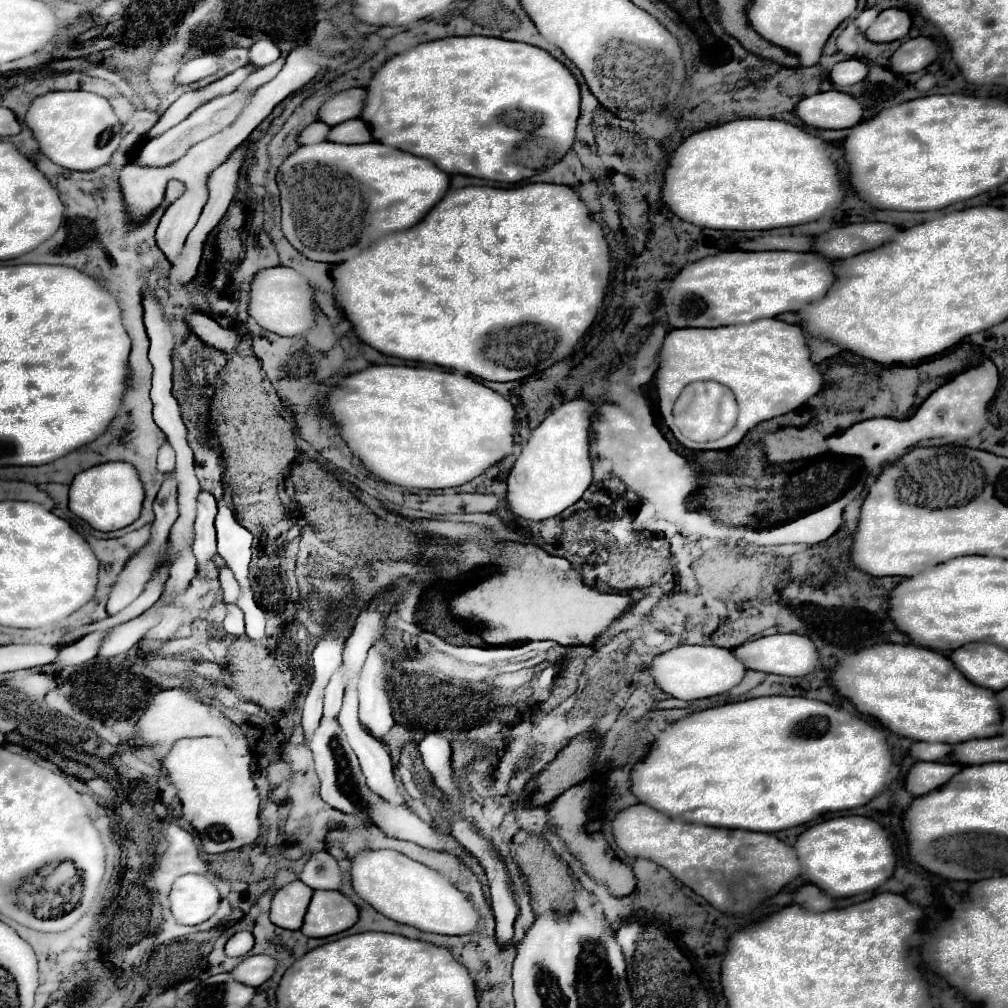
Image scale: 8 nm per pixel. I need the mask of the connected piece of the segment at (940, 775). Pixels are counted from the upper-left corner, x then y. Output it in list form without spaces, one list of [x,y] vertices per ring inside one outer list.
[[[916,762],[906,776],[906,790],[914,796],[928,794],[930,790],[948,782],[960,770],[958,764],[940,762]]]

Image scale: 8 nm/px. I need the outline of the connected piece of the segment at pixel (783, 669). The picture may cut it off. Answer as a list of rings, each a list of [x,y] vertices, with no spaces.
[[[772,634],[756,640],[748,640],[736,648],[732,654],[748,668],[766,674],[782,674],[782,676],[806,676],[812,674],[820,666],[820,656],[814,642],[800,634]]]

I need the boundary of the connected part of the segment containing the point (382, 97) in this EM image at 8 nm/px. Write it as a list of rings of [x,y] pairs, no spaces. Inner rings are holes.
[[[452,36],[452,38],[440,38],[432,42],[418,44],[414,48],[408,48],[392,58],[388,58],[372,76],[368,82],[366,98],[364,98],[364,110],[360,112],[360,120],[364,120],[372,132],[372,138],[386,146],[424,146],[424,158],[434,160],[440,170],[446,174],[466,174],[476,176],[484,180],[494,182],[520,182],[526,180],[556,162],[564,158],[564,154],[572,148],[574,136],[576,136],[576,120],[580,114],[580,88],[574,76],[566,66],[562,66],[556,58],[552,58],[546,50],[524,44],[524,42],[510,42],[502,38],[486,38],[486,36]]]

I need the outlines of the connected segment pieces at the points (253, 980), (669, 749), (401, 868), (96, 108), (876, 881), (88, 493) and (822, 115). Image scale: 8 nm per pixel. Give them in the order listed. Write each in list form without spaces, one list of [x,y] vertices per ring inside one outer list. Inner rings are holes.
[[[266,954],[248,956],[236,968],[232,968],[232,978],[236,978],[236,982],[240,984],[258,988],[274,974],[274,968],[276,968],[276,960],[268,958]]]
[[[764,696],[700,710],[666,726],[644,760],[634,764],[630,790],[638,802],[688,824],[778,832],[820,814],[864,806],[884,788],[890,766],[888,742],[878,726],[818,700]]]
[[[360,850],[354,858],[352,858],[352,888],[354,892],[366,902],[370,904],[374,910],[378,910],[380,914],[384,914],[390,920],[396,920],[400,924],[408,924],[414,926],[422,932],[436,932],[436,934],[468,934],[474,932],[480,916],[478,910],[474,908],[472,900],[468,896],[464,896],[458,888],[454,888],[450,884],[448,878],[440,876],[438,872],[434,872],[432,868],[396,852],[396,850]]]
[[[48,92],[32,100],[24,122],[40,144],[40,152],[68,170],[96,170],[104,166],[120,144],[120,120],[106,98],[92,92]]]
[[[840,816],[810,826],[794,844],[802,874],[830,898],[876,890],[894,870],[894,852],[882,826],[864,816]]]
[[[106,462],[100,466],[92,466],[80,474],[70,484],[68,492],[68,508],[94,530],[110,532],[120,530],[132,524],[140,516],[140,508],[144,502],[144,488],[138,478],[138,472],[128,462]]]
[[[818,92],[796,104],[798,118],[810,128],[852,128],[862,120],[862,106],[844,92]]]

